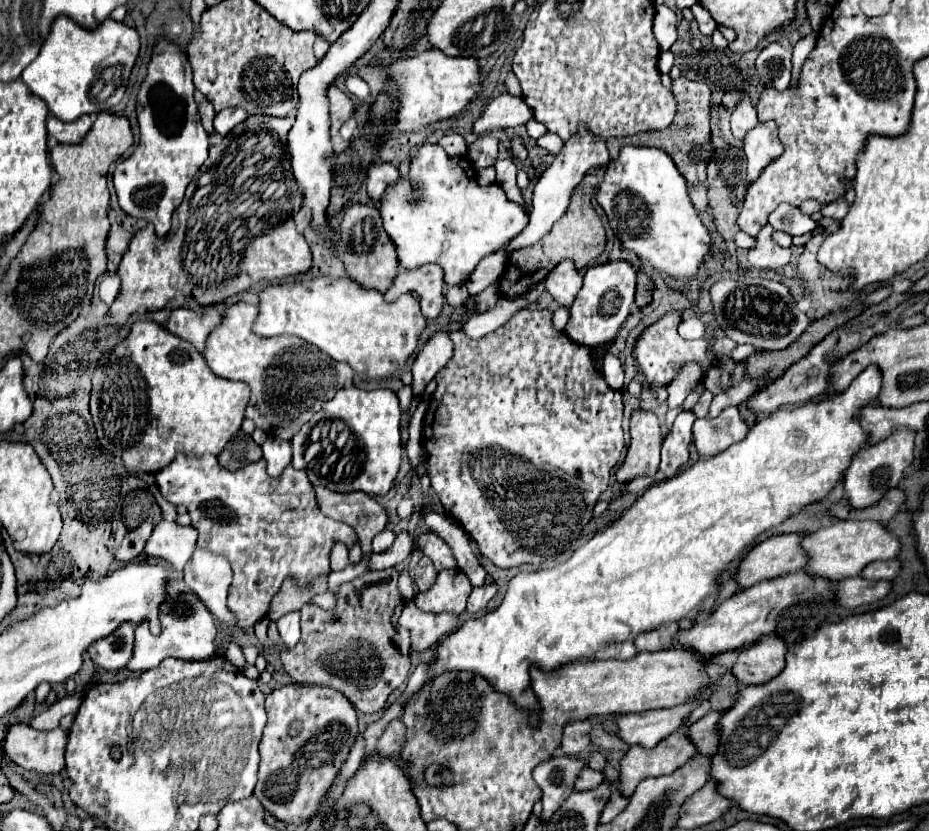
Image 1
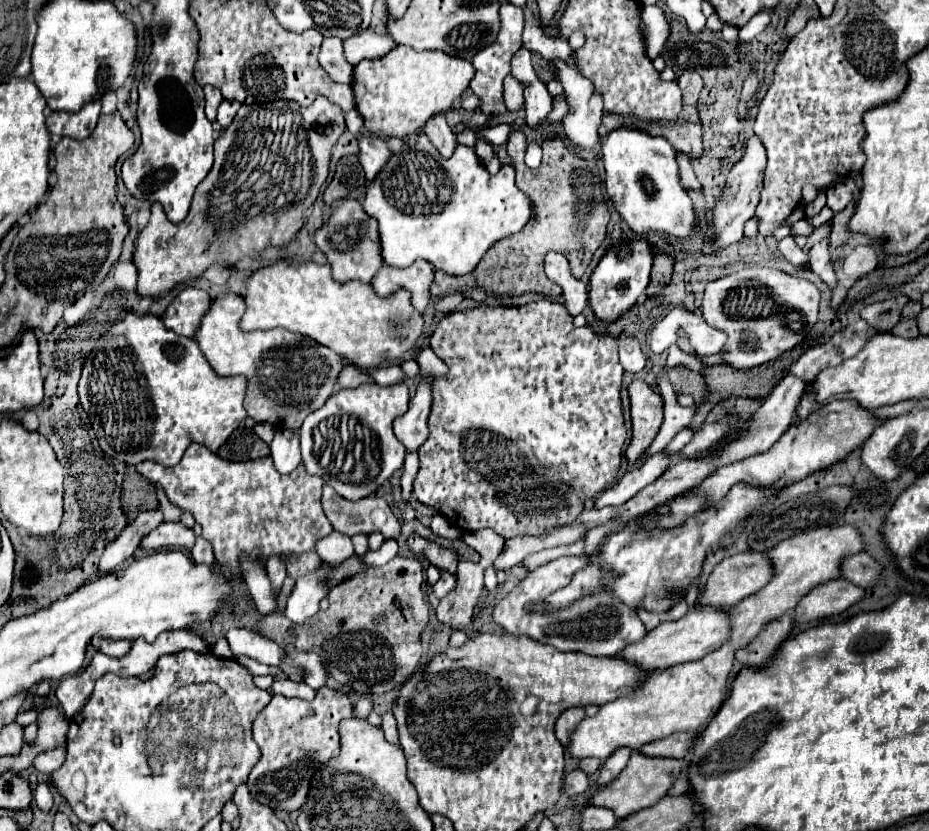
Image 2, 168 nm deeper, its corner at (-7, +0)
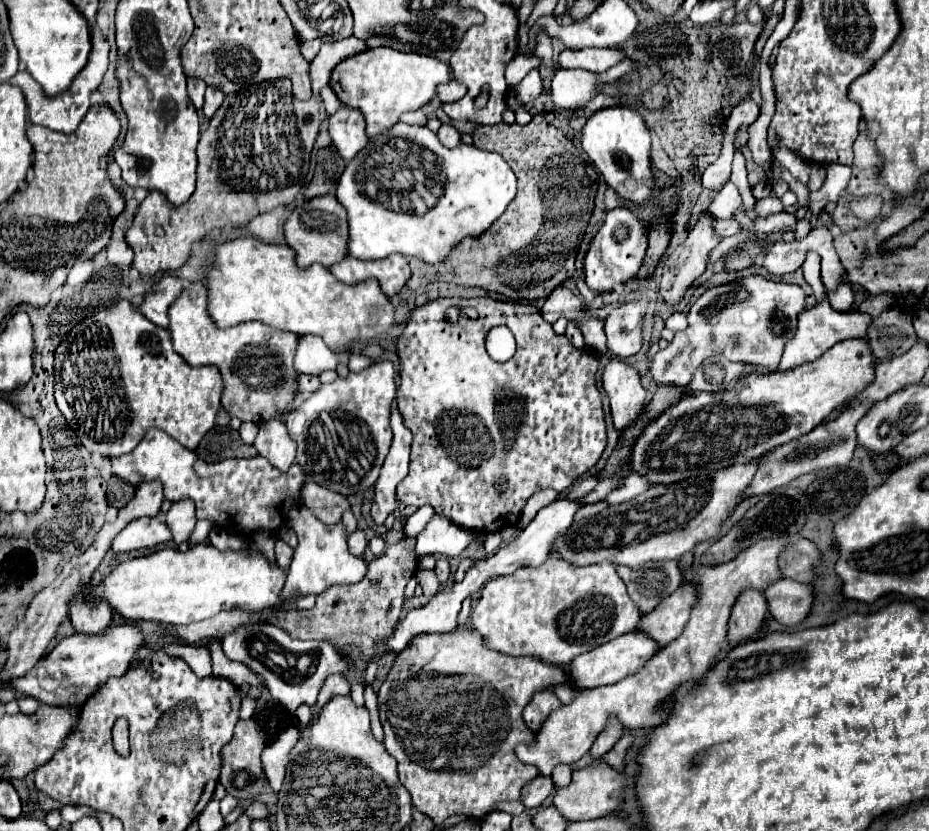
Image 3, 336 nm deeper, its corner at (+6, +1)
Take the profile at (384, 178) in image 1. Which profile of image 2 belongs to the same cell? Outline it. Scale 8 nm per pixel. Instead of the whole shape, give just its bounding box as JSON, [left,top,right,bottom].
[359,132,391,182]

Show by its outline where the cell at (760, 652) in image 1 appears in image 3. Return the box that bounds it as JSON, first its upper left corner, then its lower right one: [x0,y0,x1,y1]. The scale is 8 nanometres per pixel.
[728,589,768,643]

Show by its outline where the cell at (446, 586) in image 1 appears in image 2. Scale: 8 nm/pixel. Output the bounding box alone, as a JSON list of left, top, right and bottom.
[431,572,459,600]

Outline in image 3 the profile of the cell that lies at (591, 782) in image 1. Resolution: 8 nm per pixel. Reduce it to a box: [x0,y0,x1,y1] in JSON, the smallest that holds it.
[520,777,554,807]

